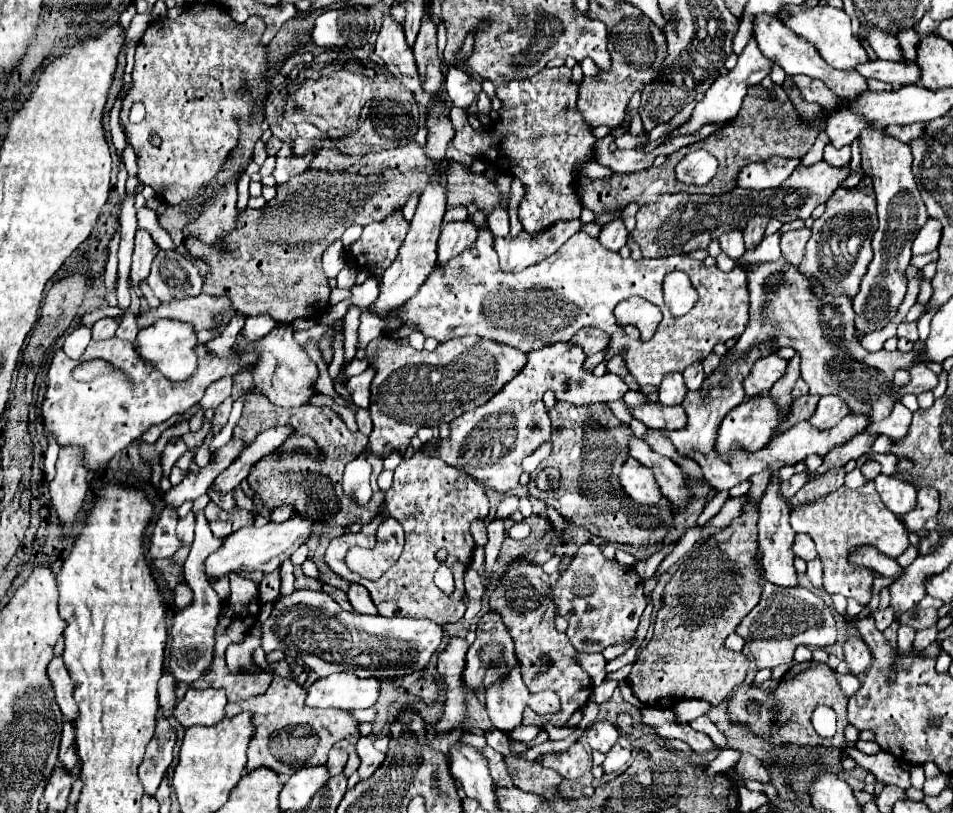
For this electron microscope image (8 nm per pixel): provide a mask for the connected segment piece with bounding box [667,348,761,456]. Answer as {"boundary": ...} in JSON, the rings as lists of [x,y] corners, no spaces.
{"boundary":[[[753,348],[749,352],[749,356],[737,364],[733,364],[727,372],[713,372],[709,378],[705,378],[703,382],[703,388],[697,390],[697,392],[689,392],[683,400],[683,408],[689,416],[689,422],[685,428],[681,430],[673,430],[673,432],[667,432],[673,446],[677,448],[677,452],[681,456],[689,456],[691,452],[703,452],[703,454],[709,454],[713,448],[715,448],[715,436],[717,436],[717,428],[721,424],[721,420],[725,418],[725,414],[729,410],[733,410],[735,406],[739,406],[743,400],[745,400],[745,392],[743,392],[743,376],[747,376],[747,372],[751,370],[751,364],[761,358],[761,354],[757,352],[757,348]]]}

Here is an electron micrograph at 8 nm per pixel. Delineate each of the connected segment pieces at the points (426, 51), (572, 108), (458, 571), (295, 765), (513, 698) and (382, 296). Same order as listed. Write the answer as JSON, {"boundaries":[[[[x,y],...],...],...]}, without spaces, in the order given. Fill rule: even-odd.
{"boundaries":[[[[425,16],[421,24],[421,30],[413,44],[413,54],[417,70],[421,74],[423,90],[431,92],[431,96],[437,96],[443,86],[443,72],[441,72],[441,58],[437,56],[437,28],[429,20],[429,16]]],[[[561,66],[561,68],[545,68],[537,76],[525,78],[525,80],[513,80],[511,84],[497,88],[497,96],[501,100],[501,110],[499,110],[499,122],[495,122],[489,130],[485,132],[475,132],[467,120],[467,114],[463,108],[451,108],[451,122],[455,128],[455,138],[453,146],[465,154],[481,154],[485,160],[489,160],[495,168],[503,168],[505,172],[517,174],[521,182],[527,188],[525,200],[519,204],[519,220],[523,228],[531,234],[541,232],[555,220],[573,220],[579,218],[581,204],[571,188],[571,180],[575,180],[575,166],[581,162],[593,160],[593,144],[595,136],[587,124],[583,124],[583,118],[579,116],[577,110],[577,88],[571,86],[571,70]]],[[[417,450],[411,458],[403,458],[393,475],[393,486],[385,492],[384,509],[369,524],[363,525],[358,533],[344,533],[341,538],[333,538],[325,552],[325,564],[345,582],[361,584],[373,596],[373,602],[381,616],[409,616],[409,618],[427,618],[435,624],[459,622],[465,612],[463,598],[463,574],[471,564],[471,556],[475,550],[475,540],[469,532],[469,524],[475,518],[487,518],[489,500],[485,488],[475,482],[475,478],[459,472],[427,456],[423,450]],[[384,517],[395,518],[405,530],[405,548],[399,556],[397,564],[391,566],[379,580],[365,580],[359,574],[351,572],[345,566],[345,554],[354,546],[373,548],[378,525]],[[439,548],[447,548],[449,560],[453,564],[455,576],[455,592],[453,596],[445,596],[435,582],[433,574],[439,568],[439,560],[435,552]]],[[[275,676],[265,694],[255,696],[251,700],[239,700],[227,704],[227,716],[235,716],[237,712],[251,712],[251,722],[255,726],[255,734],[247,746],[247,772],[257,770],[259,766],[271,768],[279,776],[291,776],[299,768],[319,766],[327,762],[327,752],[339,740],[349,740],[355,744],[359,740],[357,724],[347,710],[337,708],[309,708],[305,706],[307,690],[301,688],[295,680]]],[[[513,668],[503,682],[487,686],[485,694],[487,694],[485,706],[487,706],[493,726],[499,728],[503,734],[507,734],[511,742],[519,742],[511,738],[511,732],[521,726],[525,708],[530,707],[537,714],[559,710],[559,696],[549,690],[531,694],[521,680],[519,668]]],[[[441,178],[439,182],[429,184],[421,198],[419,198],[419,206],[417,212],[411,220],[411,228],[403,240],[403,246],[399,248],[399,256],[395,258],[395,262],[385,270],[381,282],[379,282],[379,296],[377,300],[367,308],[369,314],[375,316],[387,316],[393,308],[405,304],[411,296],[415,296],[415,292],[419,290],[419,286],[427,280],[427,276],[433,272],[435,266],[435,256],[437,256],[437,238],[441,232],[441,218],[445,214],[445,178]]]]}

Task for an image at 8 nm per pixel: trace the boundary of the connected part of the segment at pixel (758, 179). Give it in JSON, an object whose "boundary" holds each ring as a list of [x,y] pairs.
{"boundary":[[[777,156],[761,164],[747,164],[747,168],[739,172],[737,186],[755,190],[777,188],[791,176],[795,168],[797,168],[797,158],[777,158]]]}

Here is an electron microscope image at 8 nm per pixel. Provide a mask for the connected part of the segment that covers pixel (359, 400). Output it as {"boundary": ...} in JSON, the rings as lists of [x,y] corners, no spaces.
{"boundary":[[[367,368],[359,376],[349,378],[349,382],[345,384],[345,388],[347,388],[347,392],[349,392],[349,396],[351,396],[351,400],[353,400],[355,406],[369,408],[369,386],[371,386],[373,376],[375,376],[373,368]]]}

